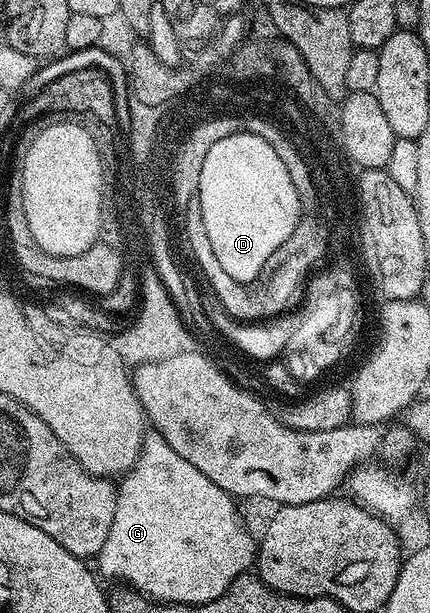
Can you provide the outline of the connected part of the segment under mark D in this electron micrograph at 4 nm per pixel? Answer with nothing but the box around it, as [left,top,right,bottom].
[199,131,301,283]

